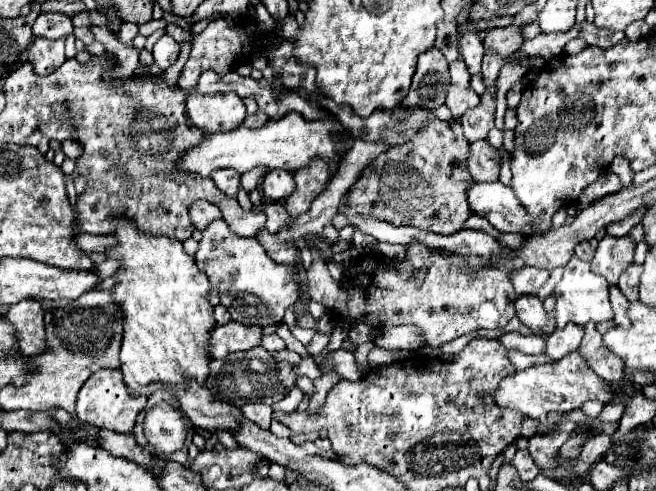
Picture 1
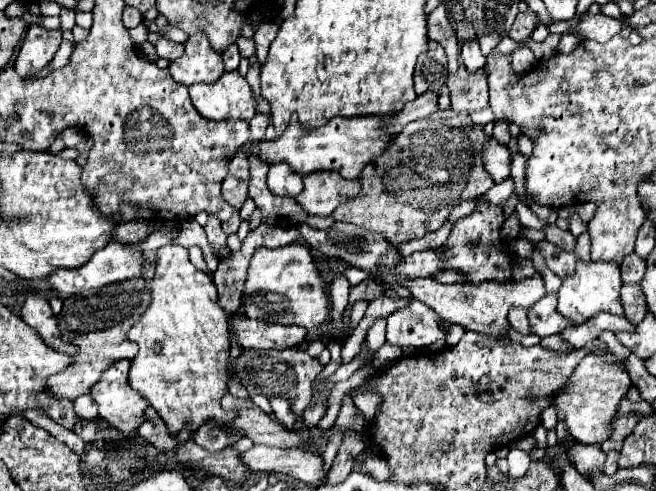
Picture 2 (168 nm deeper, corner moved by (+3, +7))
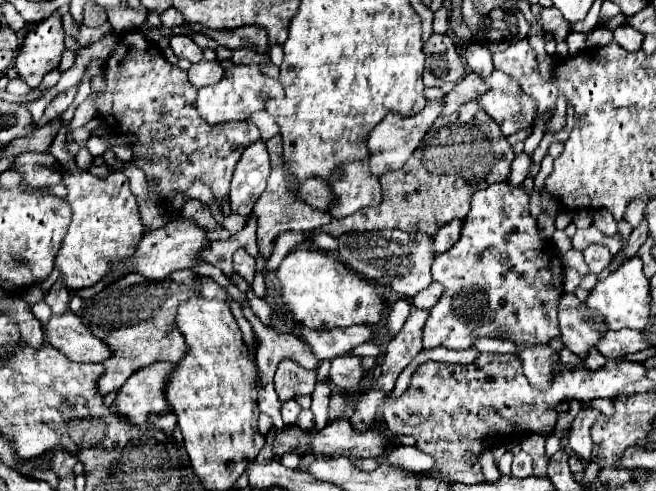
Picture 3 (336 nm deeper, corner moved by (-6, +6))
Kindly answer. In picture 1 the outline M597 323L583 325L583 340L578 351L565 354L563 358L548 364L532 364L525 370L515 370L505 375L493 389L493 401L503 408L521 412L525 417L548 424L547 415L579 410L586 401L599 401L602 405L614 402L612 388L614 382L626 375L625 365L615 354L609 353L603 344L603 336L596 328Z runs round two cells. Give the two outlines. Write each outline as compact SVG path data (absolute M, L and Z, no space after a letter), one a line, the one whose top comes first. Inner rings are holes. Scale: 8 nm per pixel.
M593 322L583 325L584 336L577 352L580 352L586 364L600 378L616 385L614 382L622 380L624 375L627 376L625 365L622 364L621 359L606 349L606 345L603 344L603 336L598 332L596 325L597 323Z
M574 350L563 358L548 364L532 364L525 370L515 370L505 375L493 389L493 401L503 408L521 412L525 417L548 424L547 415L579 410L586 401L599 401L602 405L614 402L612 384L598 376L586 364L580 352Z

